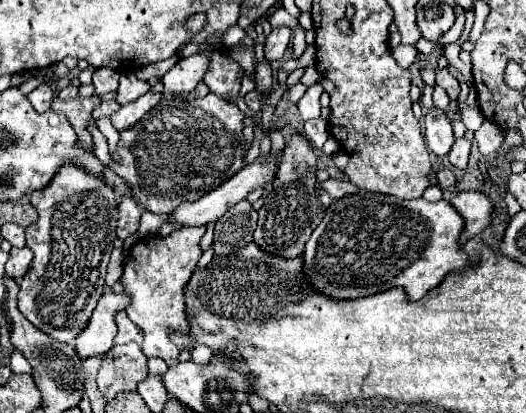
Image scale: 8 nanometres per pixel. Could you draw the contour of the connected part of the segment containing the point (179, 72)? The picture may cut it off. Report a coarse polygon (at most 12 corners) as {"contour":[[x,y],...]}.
{"contour":[[181,57],[163,75],[163,95],[189,93],[203,81],[209,59]]}

